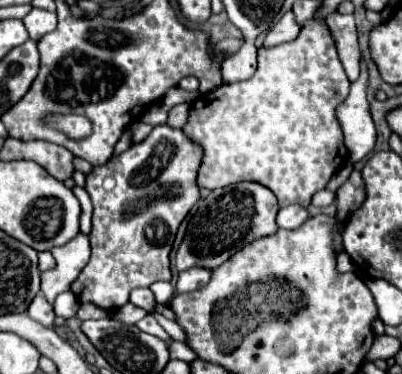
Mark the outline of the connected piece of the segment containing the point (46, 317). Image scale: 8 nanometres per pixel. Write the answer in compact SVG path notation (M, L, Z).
M38 293L38 295L34 297L34 301L32 301L30 307L26 309L26 313L28 313L30 319L42 323L44 327L54 327L54 319L56 319L54 309L52 309L52 305L42 297L42 293Z

